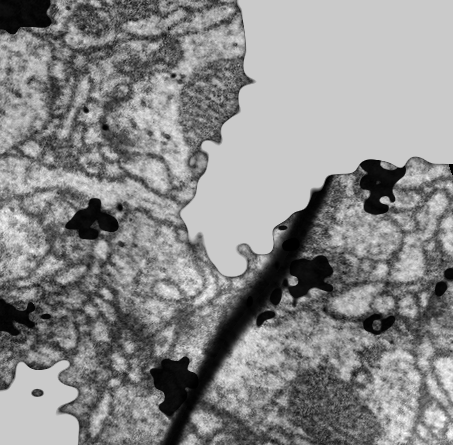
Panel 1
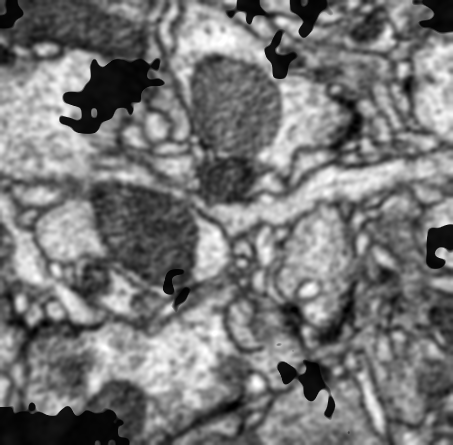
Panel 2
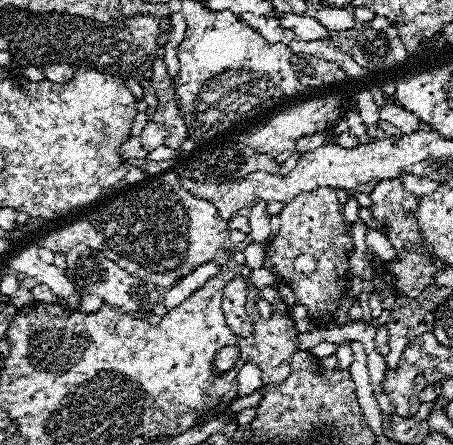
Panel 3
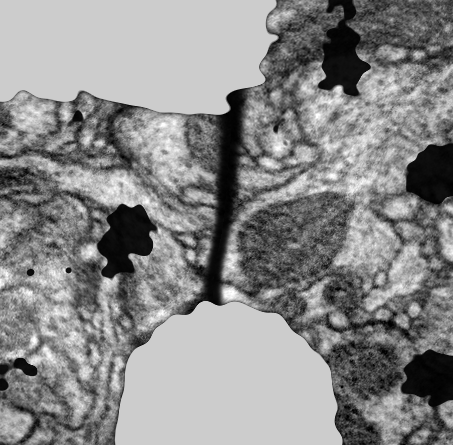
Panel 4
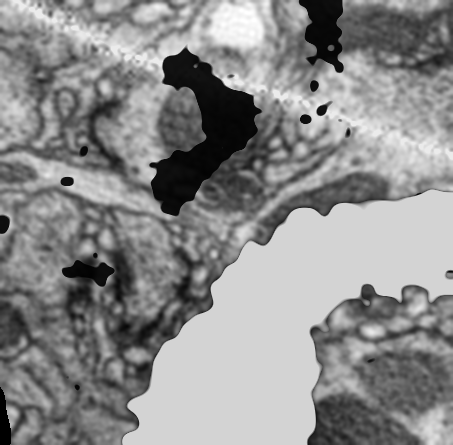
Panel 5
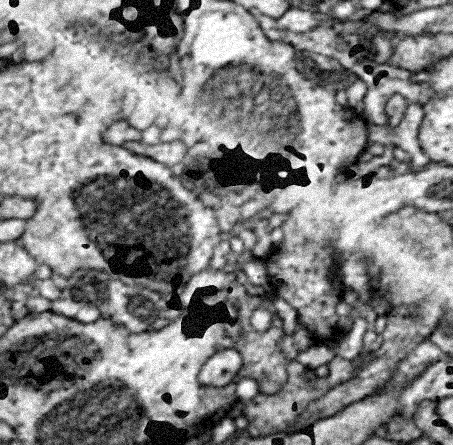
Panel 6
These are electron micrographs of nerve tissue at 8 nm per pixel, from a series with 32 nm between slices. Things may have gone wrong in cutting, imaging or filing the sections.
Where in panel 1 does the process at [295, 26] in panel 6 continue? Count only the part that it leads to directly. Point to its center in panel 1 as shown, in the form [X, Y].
[152, 25]

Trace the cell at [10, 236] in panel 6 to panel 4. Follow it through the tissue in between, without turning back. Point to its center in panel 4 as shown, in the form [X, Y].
[407, 230]

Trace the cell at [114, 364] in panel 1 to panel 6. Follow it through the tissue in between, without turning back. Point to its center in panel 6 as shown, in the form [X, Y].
[341, 370]

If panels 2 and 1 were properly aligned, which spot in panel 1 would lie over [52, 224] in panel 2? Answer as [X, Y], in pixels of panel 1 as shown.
[383, 228]

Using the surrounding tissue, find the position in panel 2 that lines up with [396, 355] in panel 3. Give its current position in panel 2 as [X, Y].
[399, 362]

